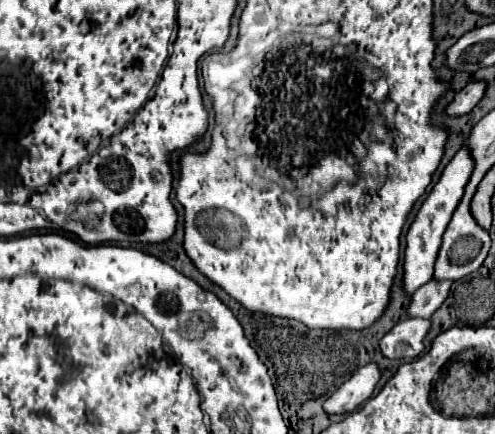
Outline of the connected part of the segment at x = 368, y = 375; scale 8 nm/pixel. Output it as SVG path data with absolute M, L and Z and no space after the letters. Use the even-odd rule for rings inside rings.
M367 365L361 367L349 381L345 381L325 403L323 409L327 415L343 415L343 413L353 413L361 403L365 403L377 381L381 377L381 371L377 365Z

